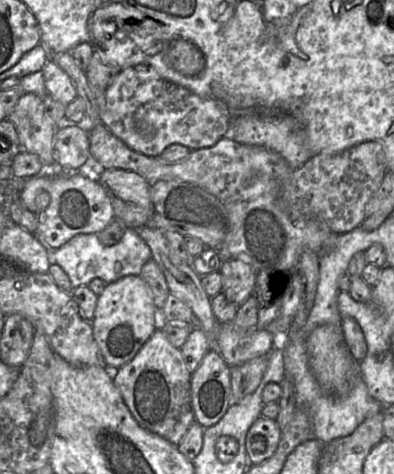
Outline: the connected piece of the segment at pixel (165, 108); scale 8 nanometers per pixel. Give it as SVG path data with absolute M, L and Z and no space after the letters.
M147 64L121 69L105 96L99 101L101 122L122 140L129 148L150 157L159 157L172 144L181 144L190 150L213 146L227 136L230 117L225 103L200 97L188 89L162 78L158 72Z

